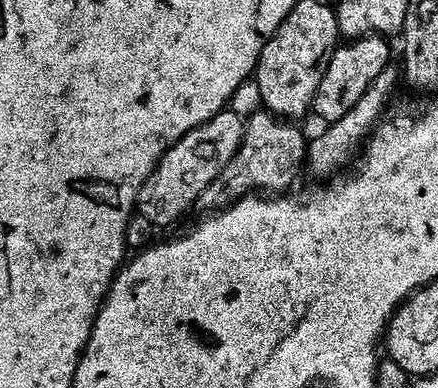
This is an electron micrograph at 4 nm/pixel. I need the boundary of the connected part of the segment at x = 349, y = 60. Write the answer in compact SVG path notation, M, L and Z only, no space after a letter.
M365 35L338 46L328 61L328 69L324 69L324 77L320 77L320 86L316 89L312 108L313 114L326 119L322 121L327 124L335 123L340 117L344 117L344 113L348 113L348 109L352 109L352 105L356 105L356 101L364 97L364 89L368 89L368 85L376 81L378 74L391 66L390 47L386 43L389 42L383 36Z

